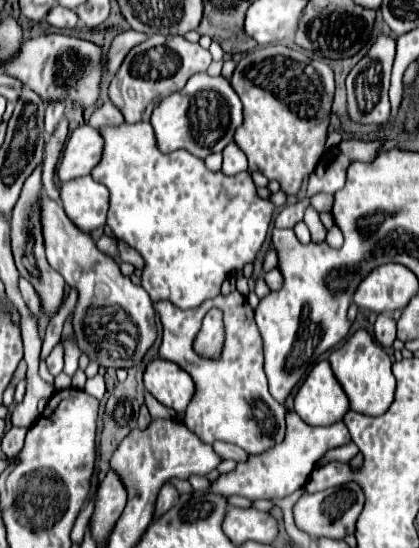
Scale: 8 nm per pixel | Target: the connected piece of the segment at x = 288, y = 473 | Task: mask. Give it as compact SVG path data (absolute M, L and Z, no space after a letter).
M288 412L286 414L286 438L282 444L272 446L270 450L266 450L266 454L248 454L246 462L238 462L236 468L228 474L220 474L204 492L192 492L192 496L198 494L224 494L224 496L246 496L250 500L280 500L290 496L292 492L296 492L298 488L302 488L310 476L310 472L314 470L316 462L322 458L322 454L330 448L342 446L350 442L350 434L346 430L344 422L326 426L310 426L306 424L296 412Z

